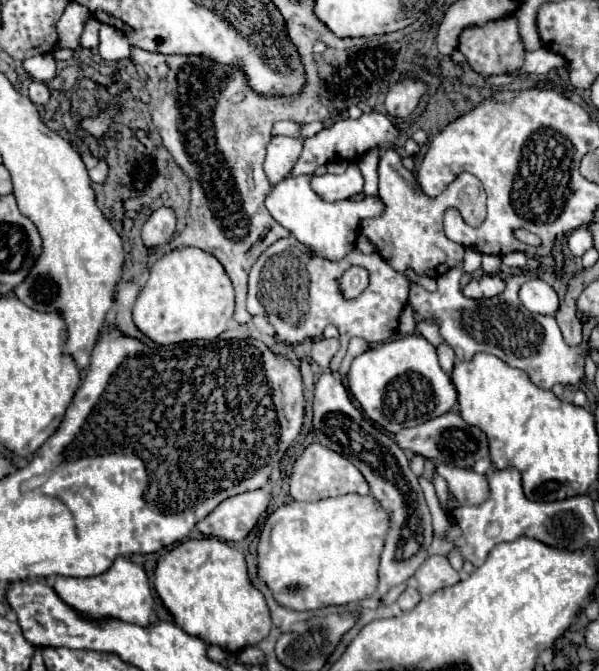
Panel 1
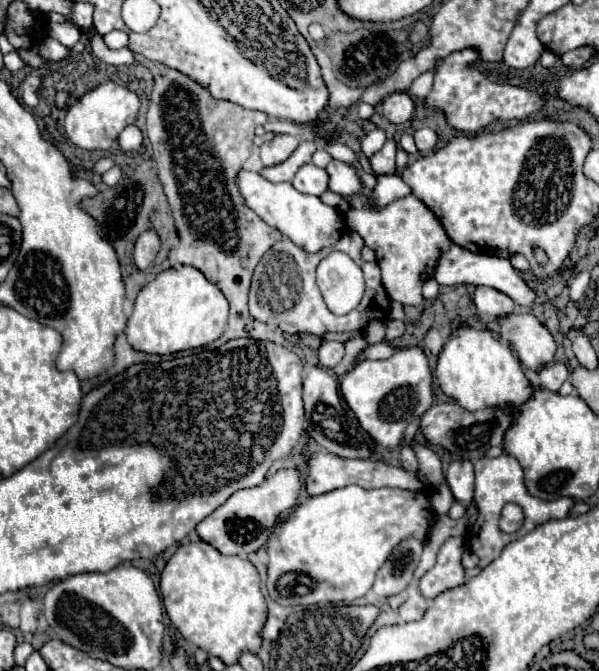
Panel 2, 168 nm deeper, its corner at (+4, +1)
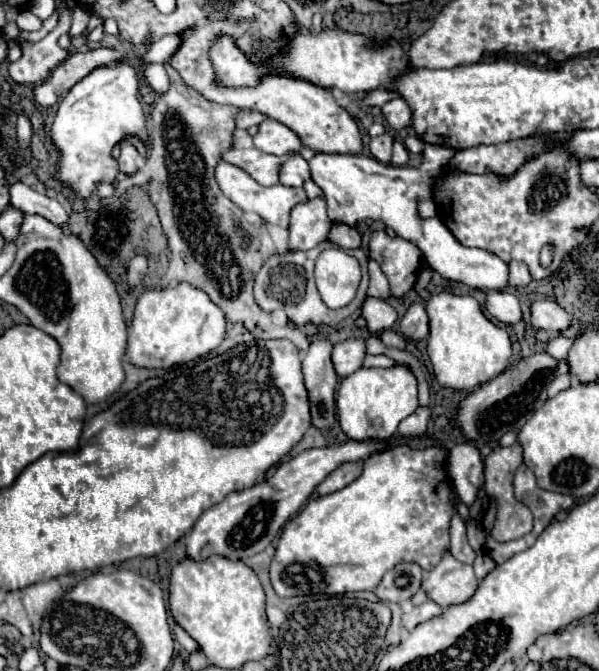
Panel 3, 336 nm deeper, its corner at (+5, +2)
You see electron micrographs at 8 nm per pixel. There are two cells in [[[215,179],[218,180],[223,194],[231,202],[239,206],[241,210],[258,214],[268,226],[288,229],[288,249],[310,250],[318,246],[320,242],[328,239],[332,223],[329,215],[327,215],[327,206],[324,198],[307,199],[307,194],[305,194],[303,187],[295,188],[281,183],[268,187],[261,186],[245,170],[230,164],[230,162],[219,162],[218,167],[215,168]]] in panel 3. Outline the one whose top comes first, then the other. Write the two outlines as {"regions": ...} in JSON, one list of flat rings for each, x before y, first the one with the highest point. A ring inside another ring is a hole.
{"regions":[[[219,162,218,167,215,168,215,179,218,180,223,194,231,202,234,202,244,212,258,214,268,226,289,229,291,210,293,210,293,207,297,206,297,204,307,203,307,194,305,194,303,187,295,188,285,186,281,183,268,187,261,186,245,170,242,170,239,166,230,164,230,162]],[[324,198,315,200,307,199,307,203,297,204,291,210,289,233,289,247,291,250,310,250,318,246,320,242,328,239,329,232,332,228,331,220,327,215,327,206]]]}

